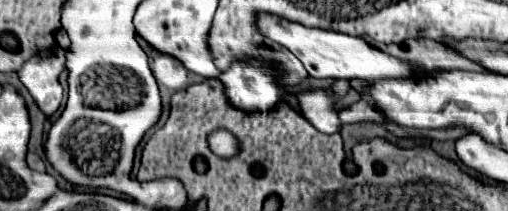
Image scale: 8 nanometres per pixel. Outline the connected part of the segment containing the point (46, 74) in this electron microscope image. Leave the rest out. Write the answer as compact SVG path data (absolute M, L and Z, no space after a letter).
M53 47L53 53L39 53L29 59L19 71L21 83L29 89L35 103L45 115L55 115L61 107L63 87L59 85L59 73L65 69L65 51Z

